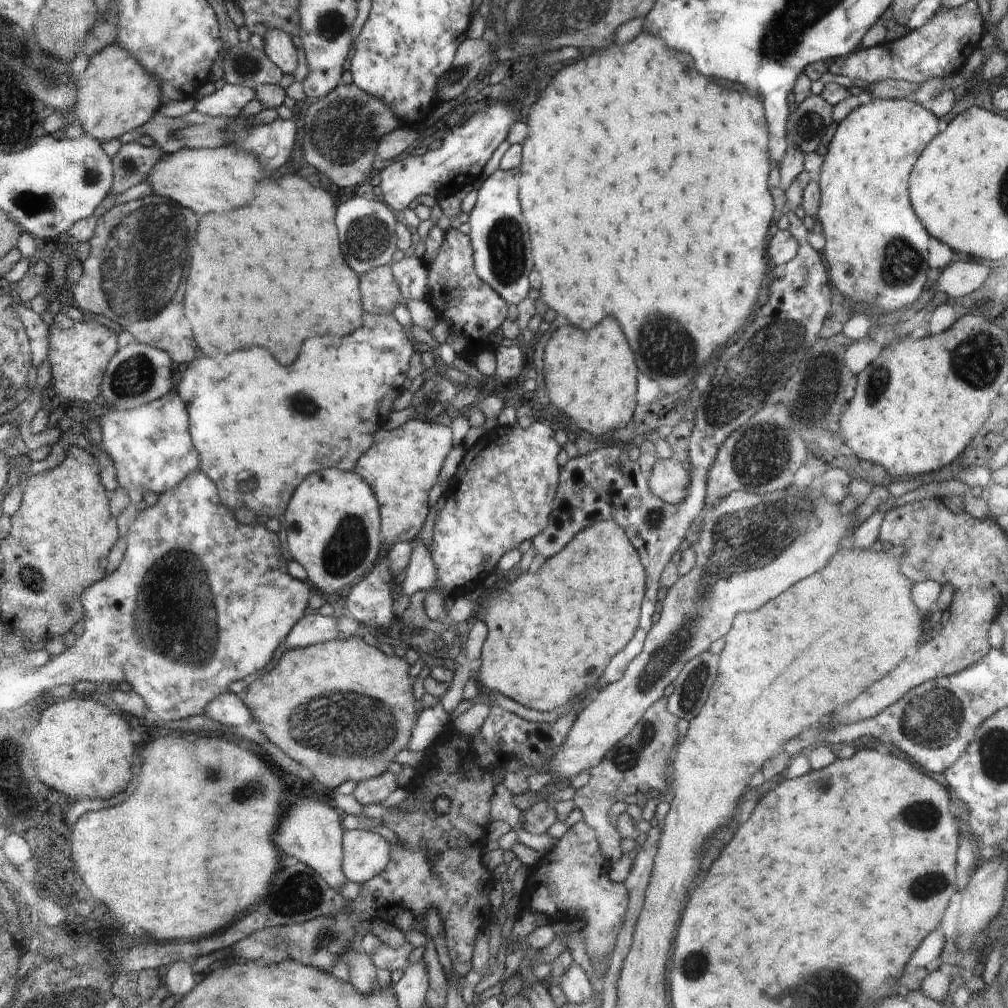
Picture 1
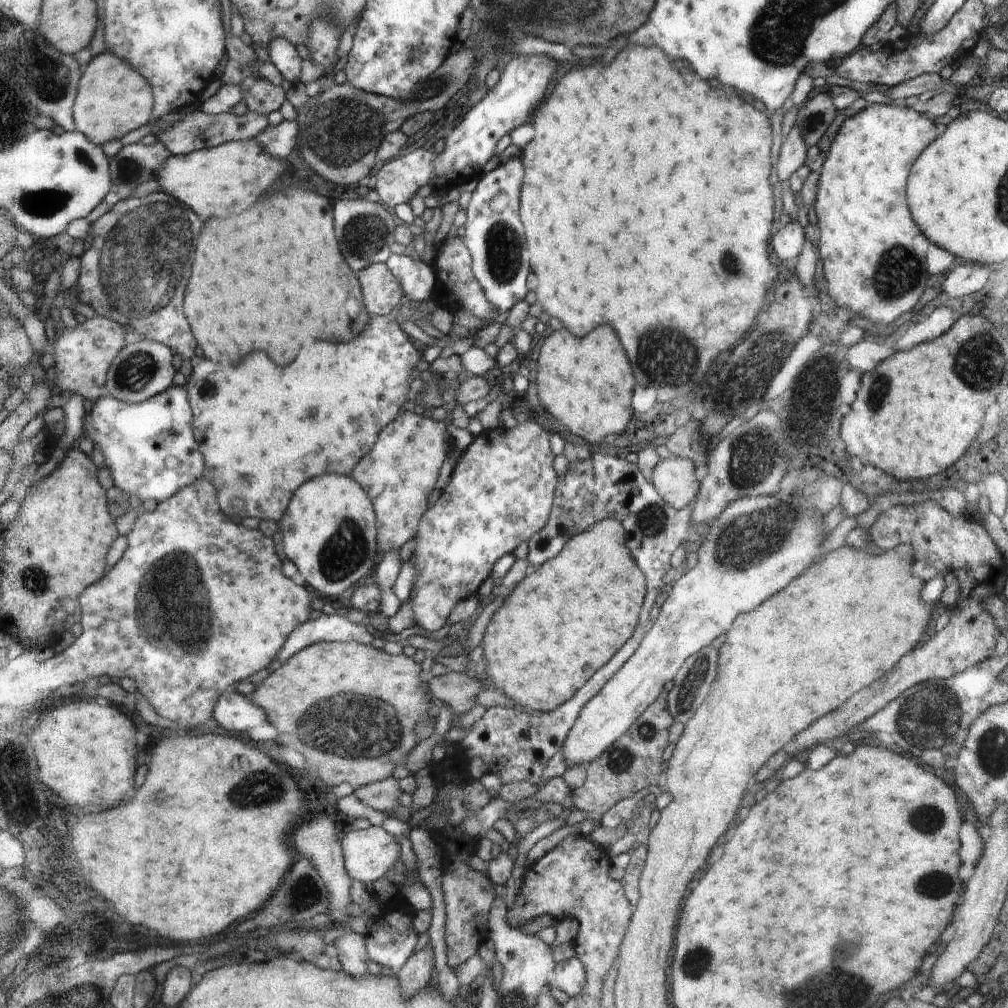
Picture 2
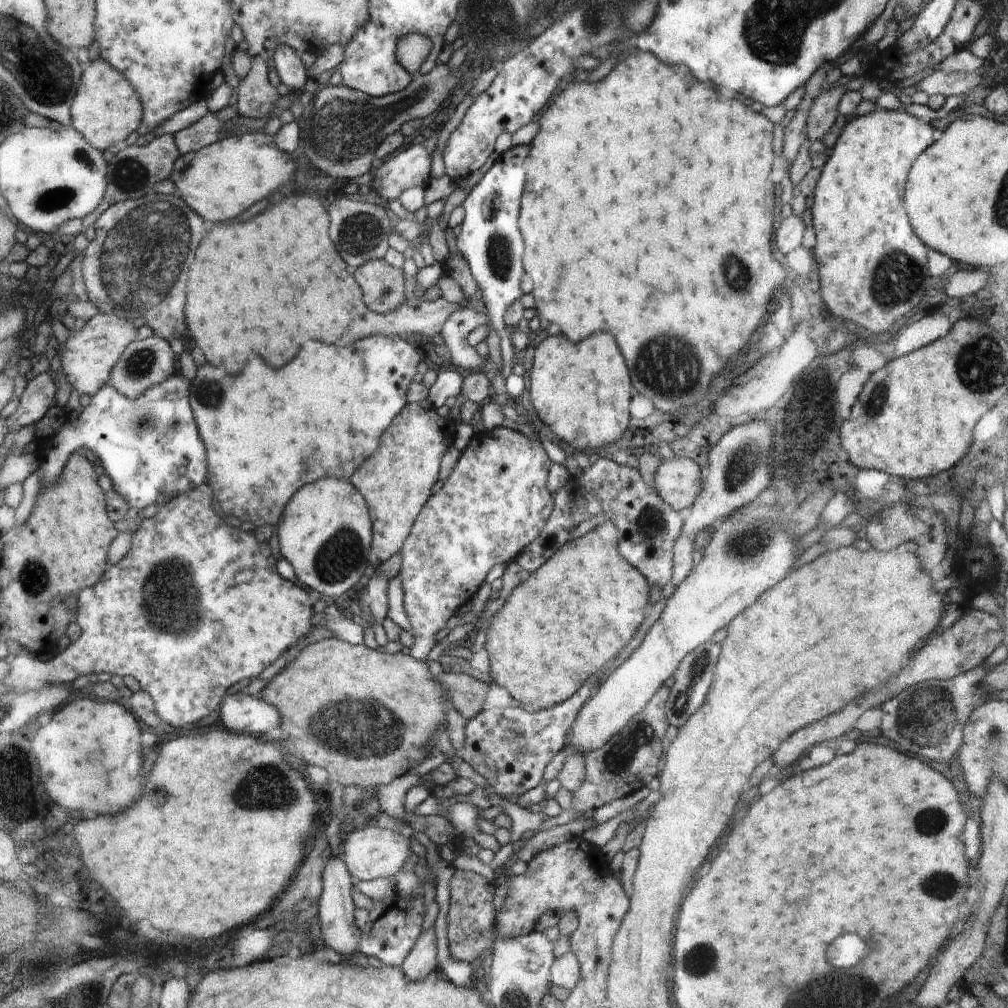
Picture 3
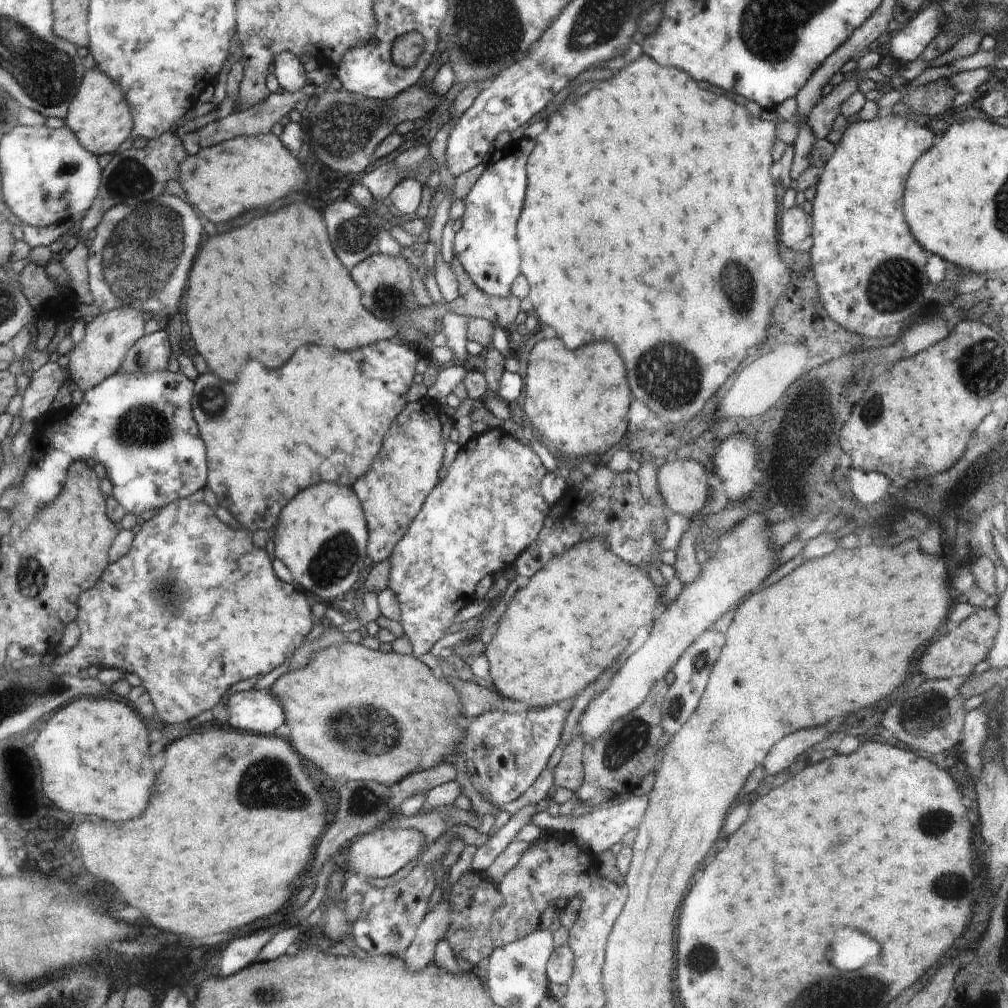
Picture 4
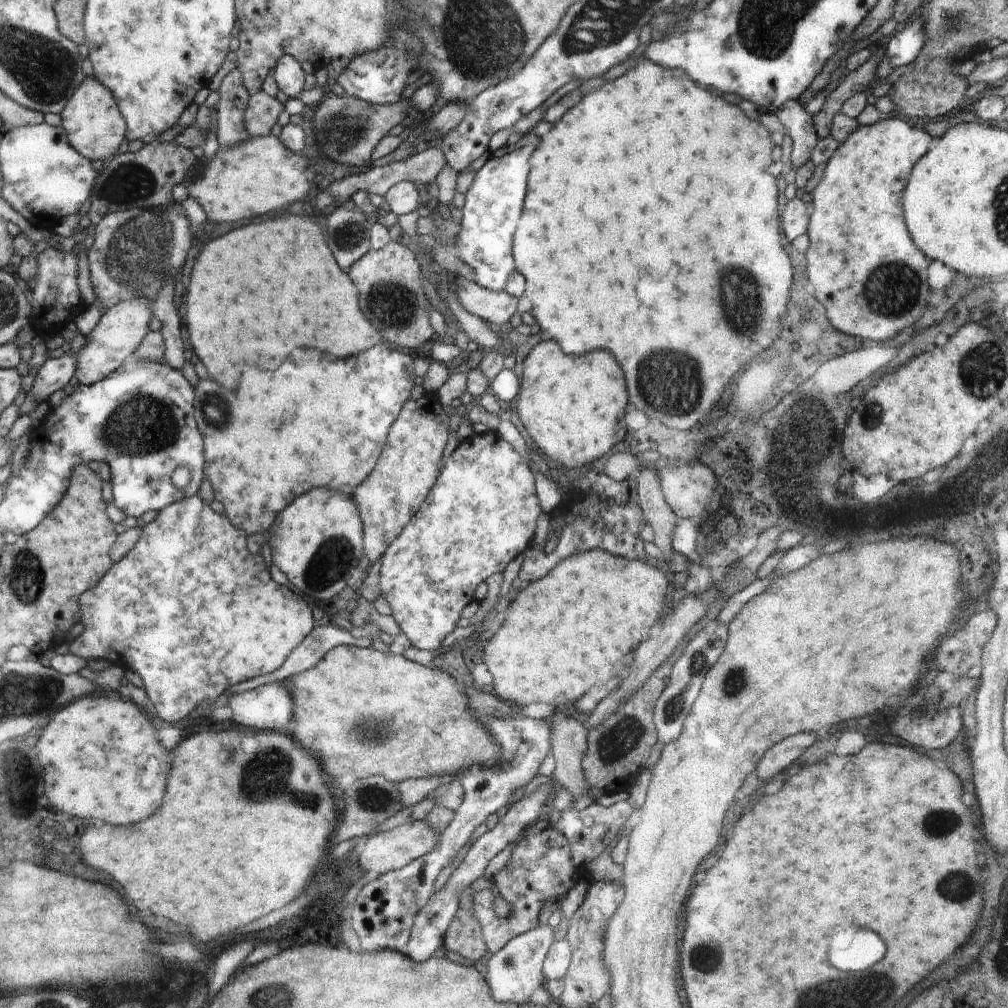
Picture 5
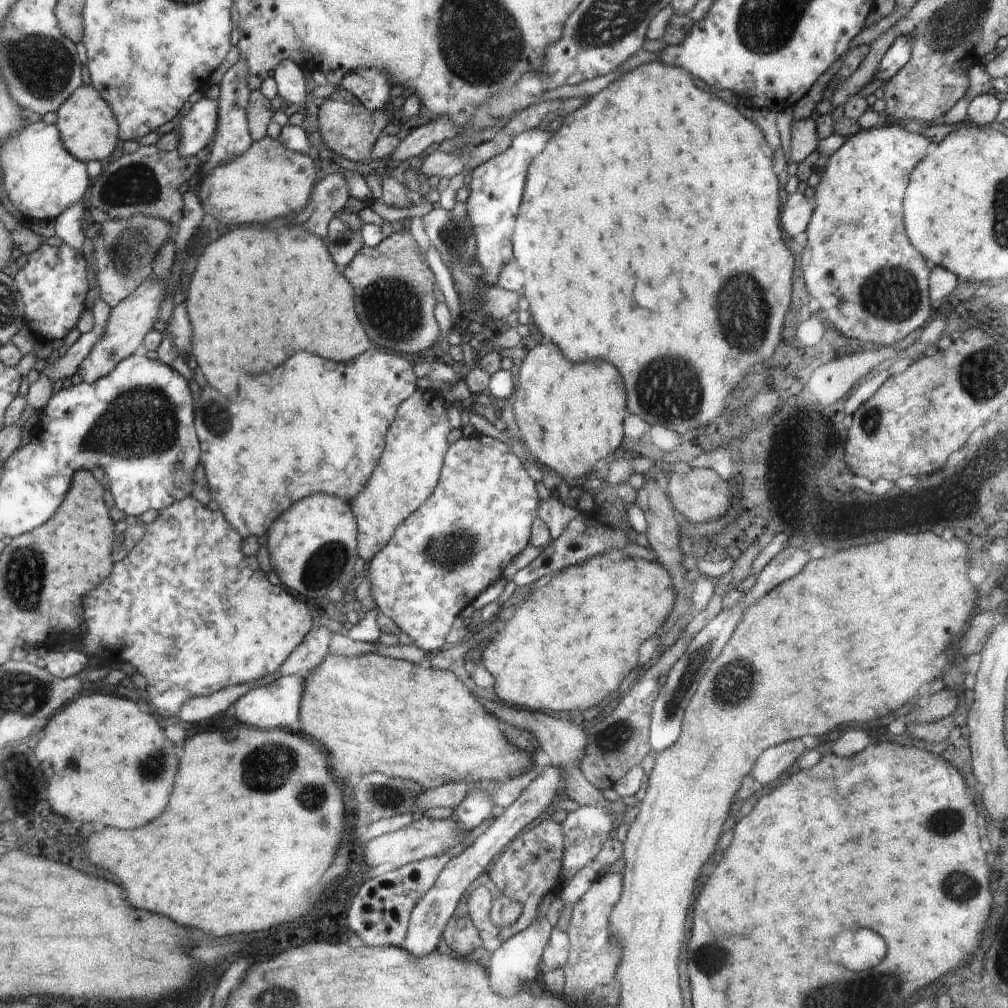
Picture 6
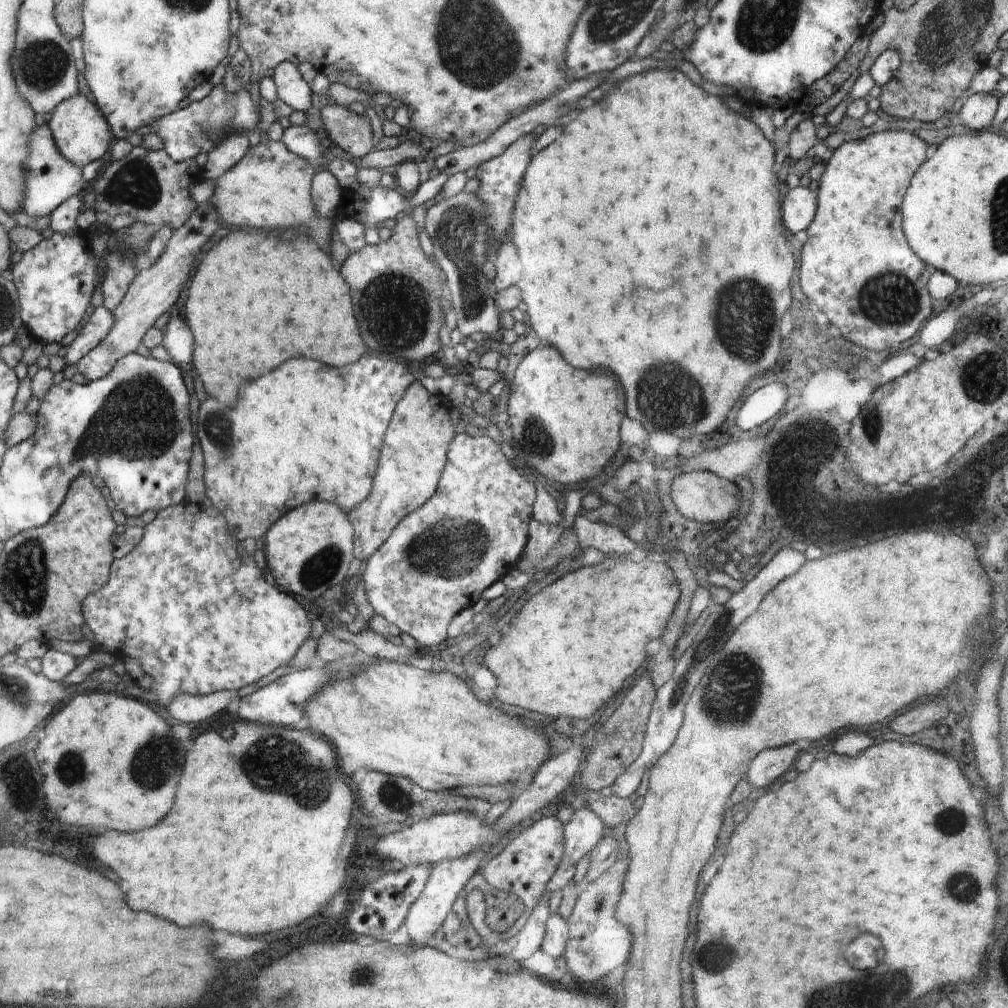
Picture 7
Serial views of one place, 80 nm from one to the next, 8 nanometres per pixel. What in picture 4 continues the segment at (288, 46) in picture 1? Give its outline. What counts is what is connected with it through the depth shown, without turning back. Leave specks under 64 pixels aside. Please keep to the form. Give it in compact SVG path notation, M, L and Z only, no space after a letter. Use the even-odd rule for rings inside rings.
M290 51L279 52L275 56L274 74L279 85L285 90L293 93L300 89L308 89L306 86L306 72L300 59Z

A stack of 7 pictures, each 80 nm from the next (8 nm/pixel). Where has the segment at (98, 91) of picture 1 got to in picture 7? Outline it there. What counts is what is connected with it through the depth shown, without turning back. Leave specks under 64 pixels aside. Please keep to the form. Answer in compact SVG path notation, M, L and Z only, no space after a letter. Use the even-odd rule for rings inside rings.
M74 96L72 100L66 100L51 114L48 128L52 130L57 148L70 164L84 167L108 152L110 138L112 138L110 126L106 124L98 106L90 102L86 96Z

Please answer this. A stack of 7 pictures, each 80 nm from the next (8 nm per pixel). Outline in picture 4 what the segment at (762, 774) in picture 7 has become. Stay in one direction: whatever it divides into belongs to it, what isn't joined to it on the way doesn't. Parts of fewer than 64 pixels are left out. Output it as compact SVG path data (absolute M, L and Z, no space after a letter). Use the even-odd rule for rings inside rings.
M818 726L818 728L806 728L806 730L798 730L786 738L782 738L766 756L764 760L764 768L770 774L782 772L786 770L800 754L804 754L806 750L810 752L812 746L820 744L824 738L828 736L828 728L826 726Z

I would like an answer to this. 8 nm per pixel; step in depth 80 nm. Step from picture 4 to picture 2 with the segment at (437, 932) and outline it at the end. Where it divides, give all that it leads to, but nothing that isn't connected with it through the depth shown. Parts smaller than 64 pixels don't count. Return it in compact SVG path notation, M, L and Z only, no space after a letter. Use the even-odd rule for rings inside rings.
M430 943L413 954L404 966L398 970L399 987L402 996L407 999L415 997L428 986L434 974L434 952Z

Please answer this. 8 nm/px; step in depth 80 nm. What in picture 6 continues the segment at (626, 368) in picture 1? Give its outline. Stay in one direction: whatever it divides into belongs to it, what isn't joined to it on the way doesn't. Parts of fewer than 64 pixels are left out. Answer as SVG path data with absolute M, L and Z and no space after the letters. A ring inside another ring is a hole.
M539 344L531 348L519 366L518 381L513 395L513 415L520 439L526 444L529 459L540 460L545 469L556 470L566 480L580 479L604 456L624 440L622 420L626 412L626 390L618 370L606 360L590 360L584 364L568 362L554 344Z

